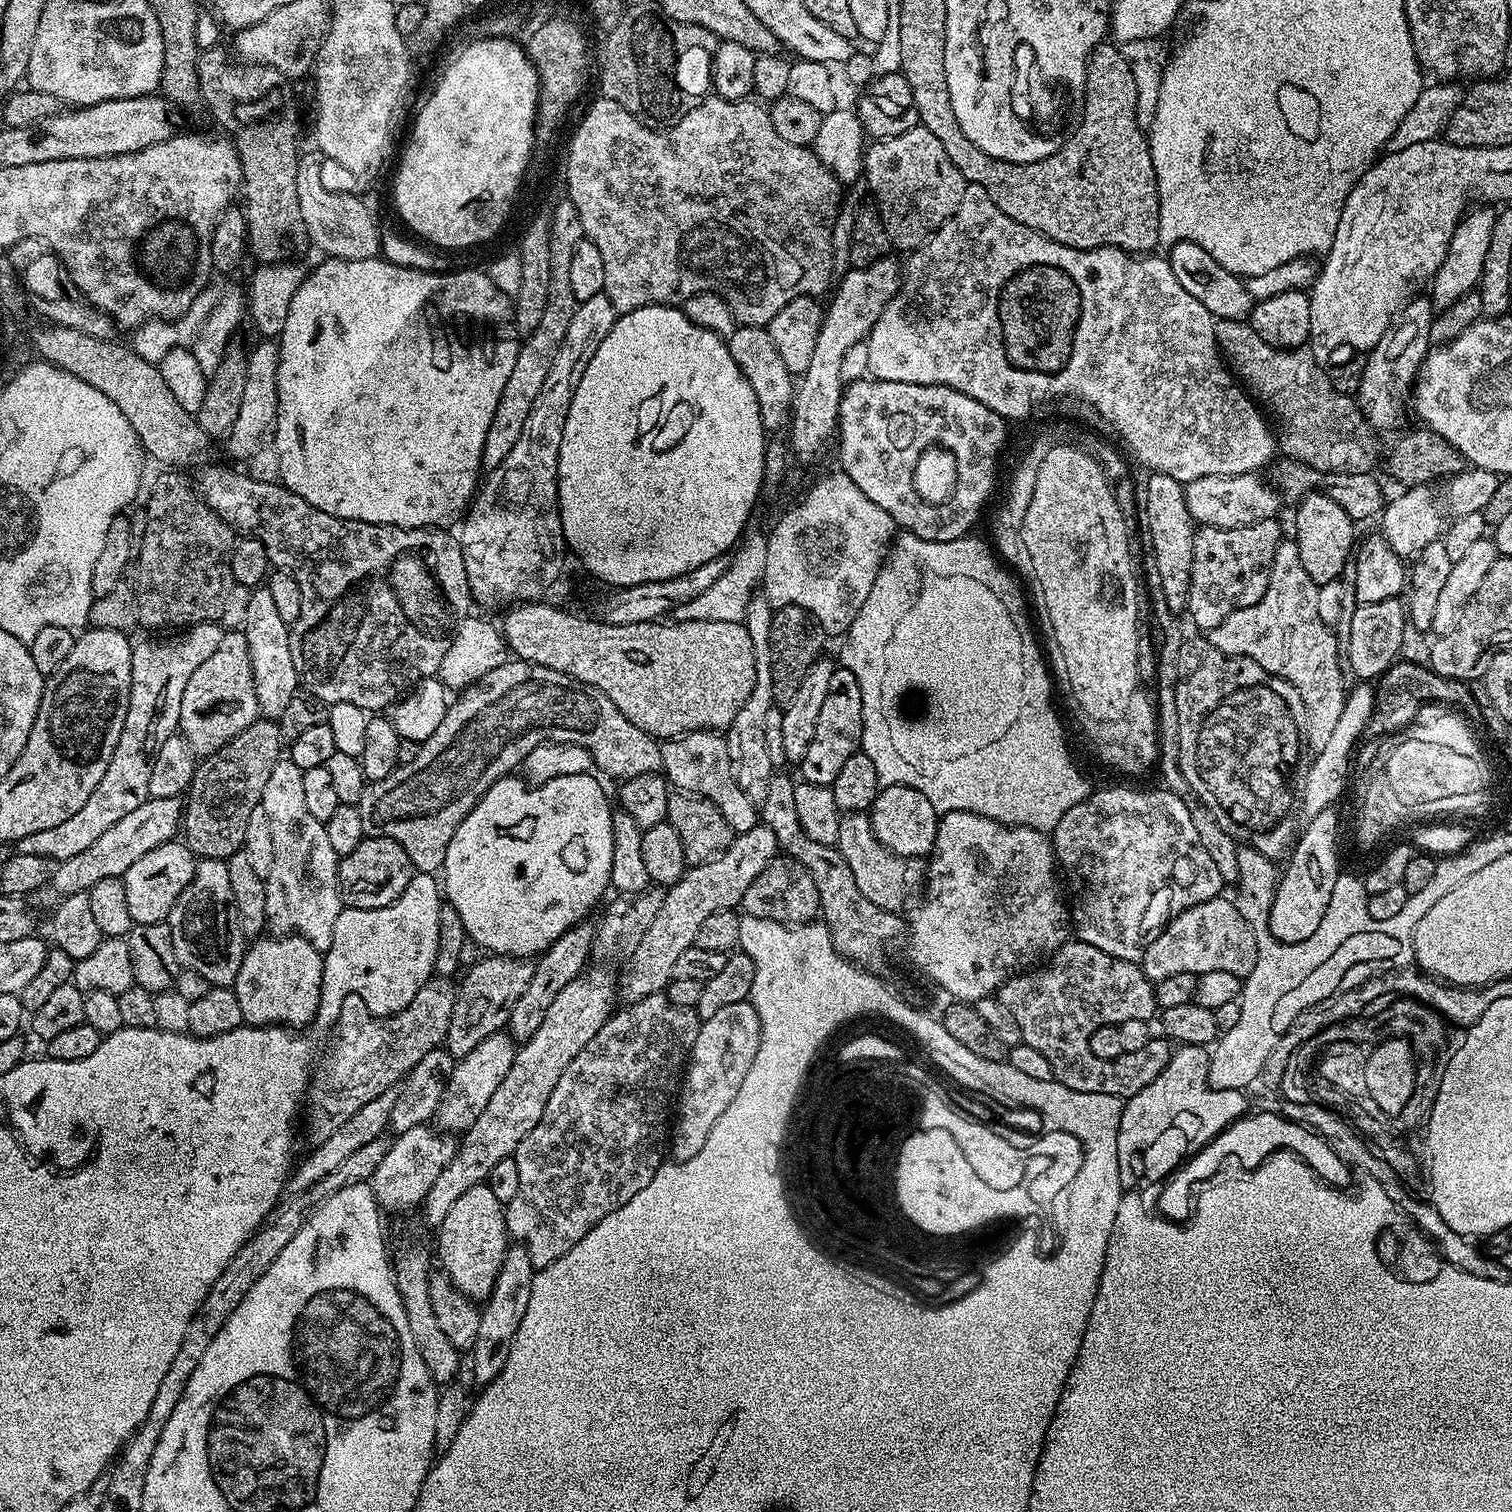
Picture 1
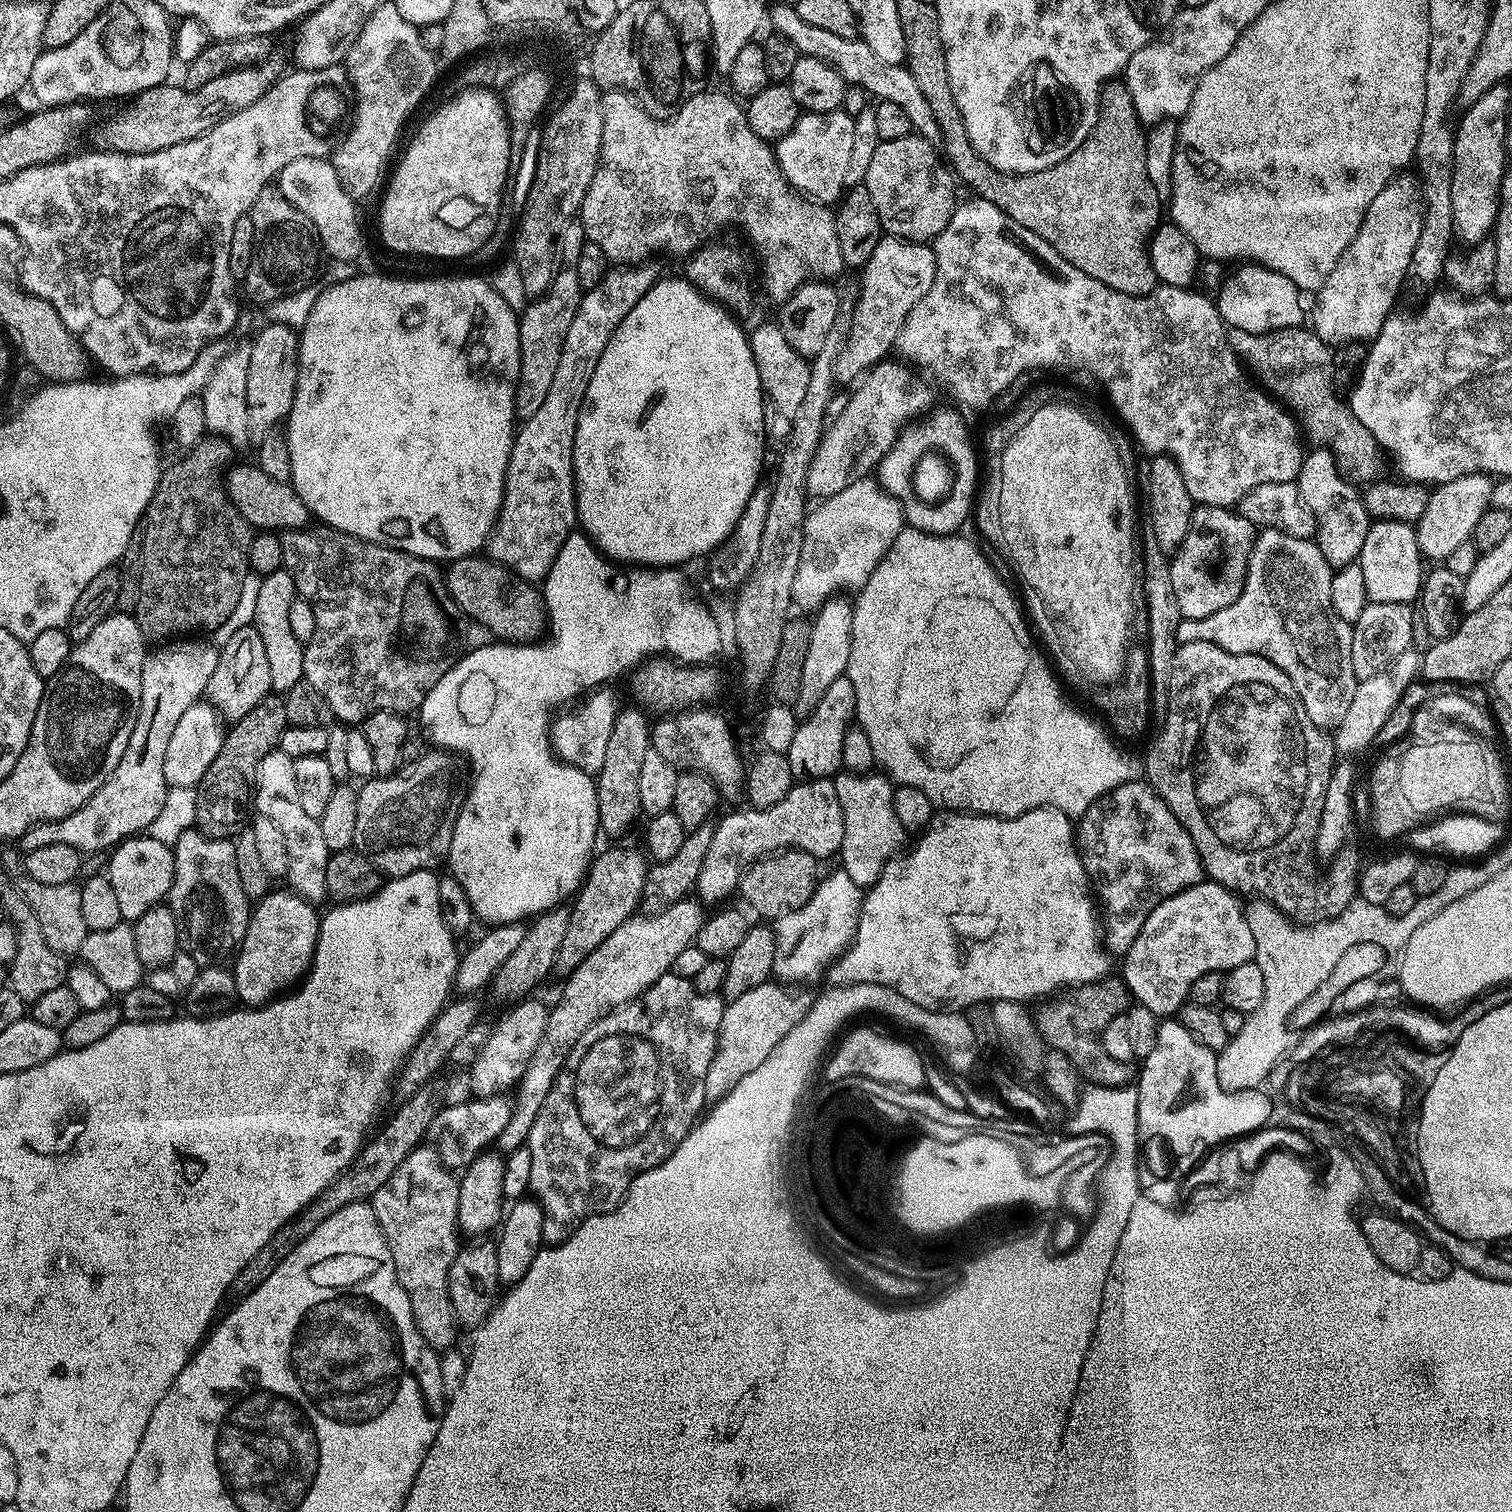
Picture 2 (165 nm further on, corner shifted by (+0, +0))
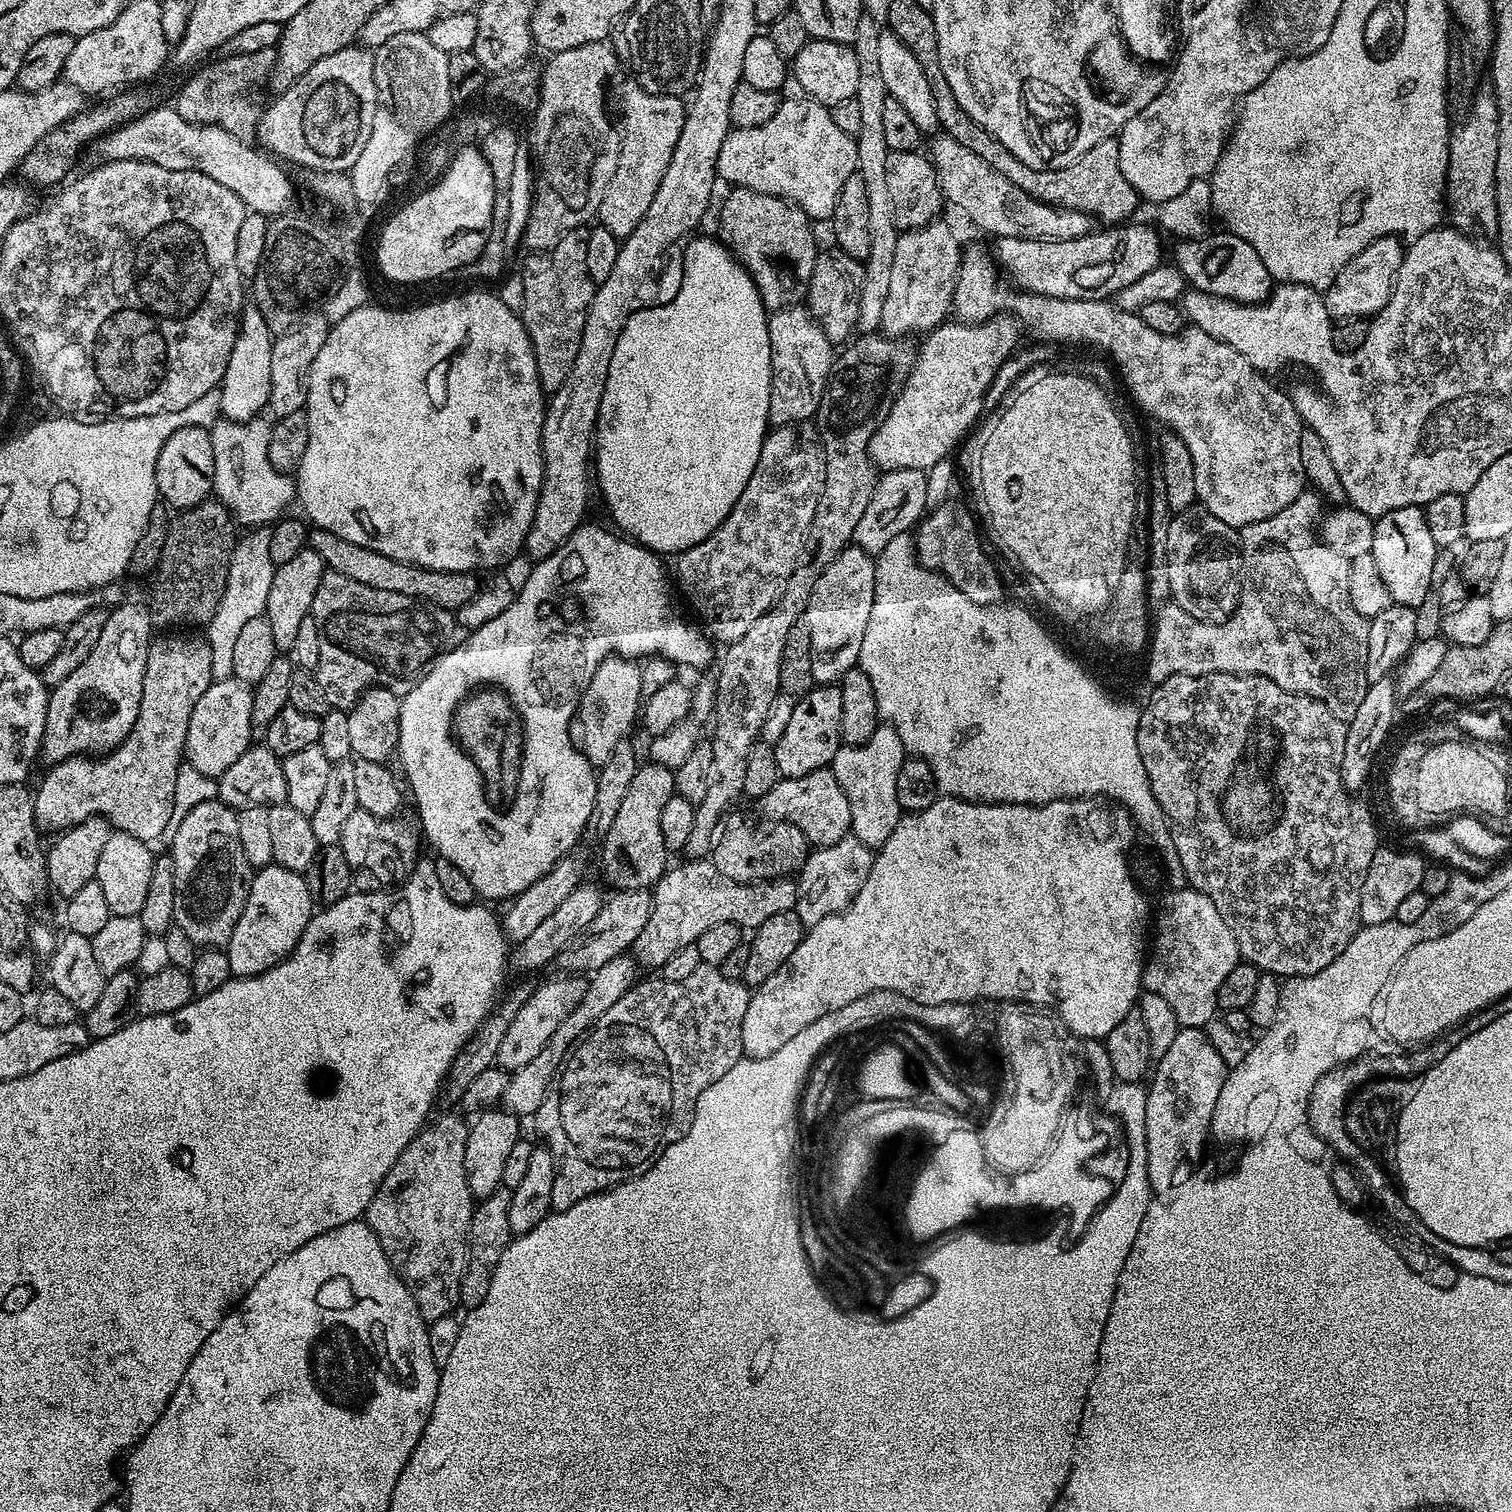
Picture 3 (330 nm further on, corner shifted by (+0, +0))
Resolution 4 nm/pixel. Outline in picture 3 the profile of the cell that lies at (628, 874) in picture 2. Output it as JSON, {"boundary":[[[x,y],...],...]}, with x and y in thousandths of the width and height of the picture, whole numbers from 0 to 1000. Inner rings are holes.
{"boundary":[[[431,504],[424,505],[421,507],[414,528],[411,528],[411,533],[403,549],[401,549],[396,562],[399,579],[405,585],[405,588],[431,588],[439,580],[443,571],[443,564],[440,557],[438,557],[438,533],[440,533],[446,526],[447,512],[445,509]]]}

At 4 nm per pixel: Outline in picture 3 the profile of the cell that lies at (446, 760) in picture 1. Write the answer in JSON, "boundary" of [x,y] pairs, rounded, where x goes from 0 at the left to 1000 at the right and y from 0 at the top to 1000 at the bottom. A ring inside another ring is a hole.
{"boundary":[[[237,534],[234,536],[234,538],[231,538],[229,546],[226,546],[226,554],[224,559],[226,565],[229,565],[229,570],[231,570],[233,583],[237,589],[253,590],[267,585],[272,579],[272,576],[275,575],[276,569],[279,566],[279,563],[278,563],[279,556],[276,548],[273,548],[270,545],[267,545],[265,541],[250,541]]]}

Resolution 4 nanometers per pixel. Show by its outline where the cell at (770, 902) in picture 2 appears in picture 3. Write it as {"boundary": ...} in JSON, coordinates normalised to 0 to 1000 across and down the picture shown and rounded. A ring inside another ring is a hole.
{"boundary":[[[487,536],[478,543],[470,564],[471,572],[475,578],[489,585],[499,585],[528,577],[536,563],[534,555],[530,549],[517,542],[499,542],[494,542],[489,536]]]}

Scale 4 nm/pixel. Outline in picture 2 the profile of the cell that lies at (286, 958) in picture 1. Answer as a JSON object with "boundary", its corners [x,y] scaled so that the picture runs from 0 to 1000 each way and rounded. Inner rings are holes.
{"boundary":[[[180,589],[166,601],[164,614],[155,632],[155,661],[159,665],[174,665],[201,647],[212,617],[212,606],[206,601],[207,596],[192,589]]]}

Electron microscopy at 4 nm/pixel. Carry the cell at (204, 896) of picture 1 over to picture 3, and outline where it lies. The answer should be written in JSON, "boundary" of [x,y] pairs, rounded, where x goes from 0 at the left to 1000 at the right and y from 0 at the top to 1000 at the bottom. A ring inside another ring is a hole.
{"boundary":[[[145,528],[134,530],[134,533],[128,533],[128,536],[120,541],[120,546],[118,546],[118,552],[115,552],[115,557],[112,559],[115,570],[115,611],[123,615],[125,620],[133,628],[147,628],[151,625],[152,618],[155,618],[155,612],[157,612],[157,607],[163,599],[164,585],[168,579],[168,575],[163,570],[163,565],[160,565],[156,538],[157,535],[151,534]]]}

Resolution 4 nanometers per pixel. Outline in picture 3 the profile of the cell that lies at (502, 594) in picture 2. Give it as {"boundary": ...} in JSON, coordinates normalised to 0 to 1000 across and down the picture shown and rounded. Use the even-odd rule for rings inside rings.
{"boundary":[[[207,349],[204,353],[204,362],[209,364],[210,369],[213,369],[219,378],[229,380],[229,382],[234,382],[234,385],[239,385],[239,388],[247,388],[247,390],[258,390],[258,393],[269,393],[271,396],[283,397],[291,402],[302,403],[311,398],[316,391],[315,382],[312,378],[286,378],[284,376],[267,373],[261,369],[255,369],[255,366],[242,364],[242,361],[229,358],[224,356],[224,353],[218,353],[218,351]]]}

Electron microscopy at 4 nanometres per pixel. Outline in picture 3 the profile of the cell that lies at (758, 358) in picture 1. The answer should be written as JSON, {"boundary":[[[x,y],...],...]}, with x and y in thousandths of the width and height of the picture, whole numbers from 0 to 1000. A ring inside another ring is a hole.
{"boundary":[[[529,200],[516,202],[509,208],[509,239],[511,255],[509,255],[509,281],[517,283],[521,280],[530,280],[540,274],[548,249],[550,248],[552,228],[544,221],[544,216]]]}

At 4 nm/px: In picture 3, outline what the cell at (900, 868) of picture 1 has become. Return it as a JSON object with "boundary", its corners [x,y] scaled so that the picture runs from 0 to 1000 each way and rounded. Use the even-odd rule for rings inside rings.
{"boundary":[[[586,478],[579,481],[575,491],[558,492],[550,502],[549,507],[552,515],[554,515],[554,520],[557,520],[560,530],[562,530],[563,552],[567,554],[575,562],[581,562],[586,554],[591,552],[591,546],[594,546],[595,543],[597,535],[594,530],[594,509],[597,509],[599,502],[594,483]]]}

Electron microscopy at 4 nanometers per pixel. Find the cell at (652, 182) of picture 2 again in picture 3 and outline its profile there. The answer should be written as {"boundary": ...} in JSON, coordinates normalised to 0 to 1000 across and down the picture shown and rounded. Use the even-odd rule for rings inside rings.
{"boundary":[[[415,52],[413,56],[413,85],[410,91],[410,101],[406,118],[403,118],[403,123],[401,123],[401,128],[398,128],[396,141],[396,150],[403,152],[408,157],[415,156],[425,147],[427,139],[430,139],[430,134],[433,134],[433,128],[438,120],[438,115],[440,115],[440,110],[443,110],[443,104],[448,97],[448,89],[452,83],[454,69],[450,63],[436,63],[430,62],[424,58],[420,52]]]}

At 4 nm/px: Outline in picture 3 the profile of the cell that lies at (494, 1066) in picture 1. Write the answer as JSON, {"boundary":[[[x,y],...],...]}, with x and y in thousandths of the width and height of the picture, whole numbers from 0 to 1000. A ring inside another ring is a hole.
{"boundary":[[[370,644],[368,648],[362,648],[360,651],[354,651],[352,656],[345,663],[343,671],[340,671],[340,676],[335,679],[335,684],[332,686],[332,692],[329,692],[328,704],[337,710],[339,710],[344,706],[348,705],[362,690],[362,688],[370,677],[388,657],[389,648],[384,644]]]}

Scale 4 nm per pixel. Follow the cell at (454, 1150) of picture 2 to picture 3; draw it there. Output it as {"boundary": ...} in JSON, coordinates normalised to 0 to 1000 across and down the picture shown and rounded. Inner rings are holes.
{"boundary":[[[415,631],[404,634],[403,636],[391,644],[389,648],[388,657],[386,658],[385,662],[372,675],[366,684],[362,688],[361,692],[358,696],[349,702],[348,705],[344,706],[338,711],[334,724],[332,727],[332,731],[334,735],[337,735],[345,739],[353,739],[356,733],[358,733],[360,725],[364,720],[365,715],[367,714],[370,706],[373,702],[374,699],[378,695],[382,688],[392,680],[393,676],[401,671],[409,660],[418,653],[421,649],[421,640],[421,636]]]}

